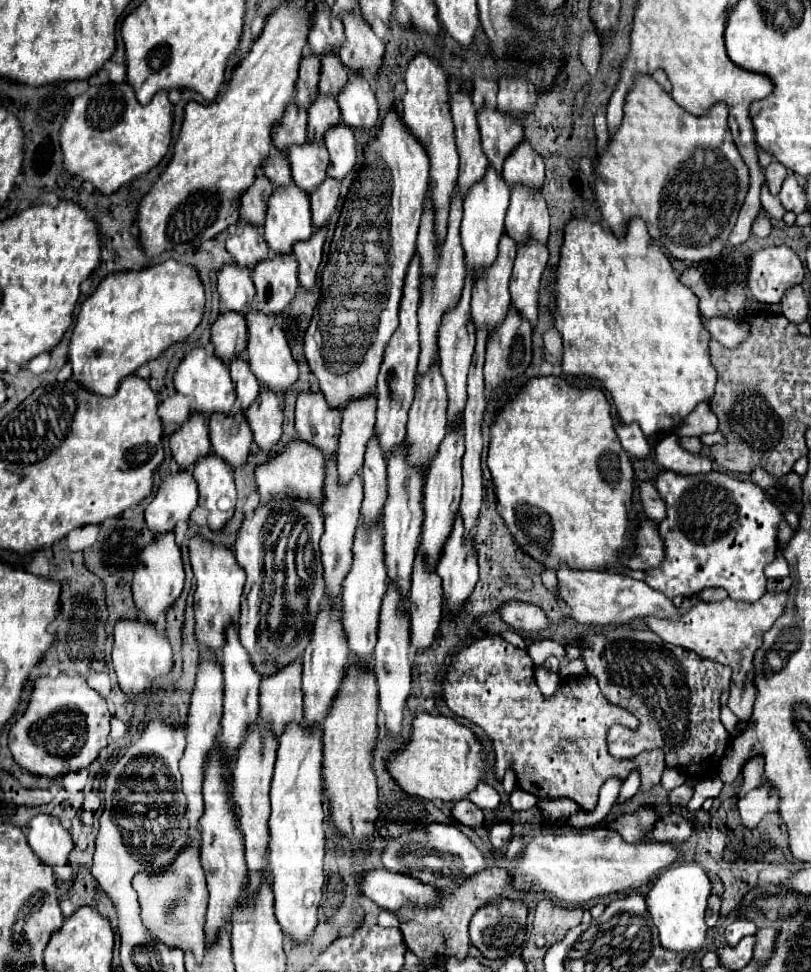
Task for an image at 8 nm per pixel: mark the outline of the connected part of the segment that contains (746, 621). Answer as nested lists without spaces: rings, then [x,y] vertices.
[[[767,592],[755,604],[749,602],[735,602],[731,598],[721,602],[699,602],[679,620],[659,620],[659,618],[645,618],[645,624],[651,632],[661,636],[665,642],[681,646],[685,650],[695,652],[699,658],[719,662],[733,670],[731,674],[731,690],[727,706],[737,716],[735,732],[743,730],[743,724],[751,718],[755,688],[753,688],[753,656],[755,650],[763,642],[763,634],[775,624],[775,620],[783,614],[787,602],[787,594],[771,594]]]

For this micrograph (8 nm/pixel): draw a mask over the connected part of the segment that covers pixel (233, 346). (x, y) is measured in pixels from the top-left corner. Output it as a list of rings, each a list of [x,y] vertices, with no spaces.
[[[225,310],[219,314],[215,324],[211,326],[211,342],[215,346],[215,354],[227,364],[231,358],[243,354],[247,346],[247,322],[245,316]]]

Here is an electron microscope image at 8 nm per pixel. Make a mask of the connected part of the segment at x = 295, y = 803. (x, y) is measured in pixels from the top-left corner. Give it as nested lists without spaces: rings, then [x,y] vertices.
[[[305,722],[289,726],[279,738],[275,776],[271,782],[271,842],[269,870],[273,874],[275,916],[283,932],[293,940],[305,942],[317,926],[317,908],[323,886],[323,856],[325,856],[325,814],[323,814],[323,728],[311,732]]]

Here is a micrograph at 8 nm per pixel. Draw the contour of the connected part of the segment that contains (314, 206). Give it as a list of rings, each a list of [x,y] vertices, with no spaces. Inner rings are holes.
[[[325,178],[325,184],[321,184],[317,190],[313,190],[311,196],[311,212],[313,212],[313,224],[315,228],[321,228],[327,224],[331,212],[335,210],[337,198],[339,198],[339,182],[335,178]]]

